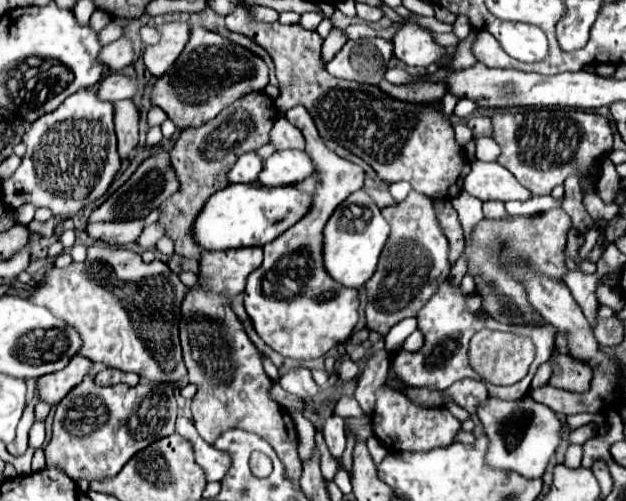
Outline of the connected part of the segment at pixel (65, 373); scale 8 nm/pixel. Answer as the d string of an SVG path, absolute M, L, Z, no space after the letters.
M74 355L70 359L70 365L66 365L66 369L50 373L46 377L40 377L38 379L40 399L50 401L50 405L60 403L76 385L80 385L84 381L86 375L90 375L92 365L94 363L88 357Z

